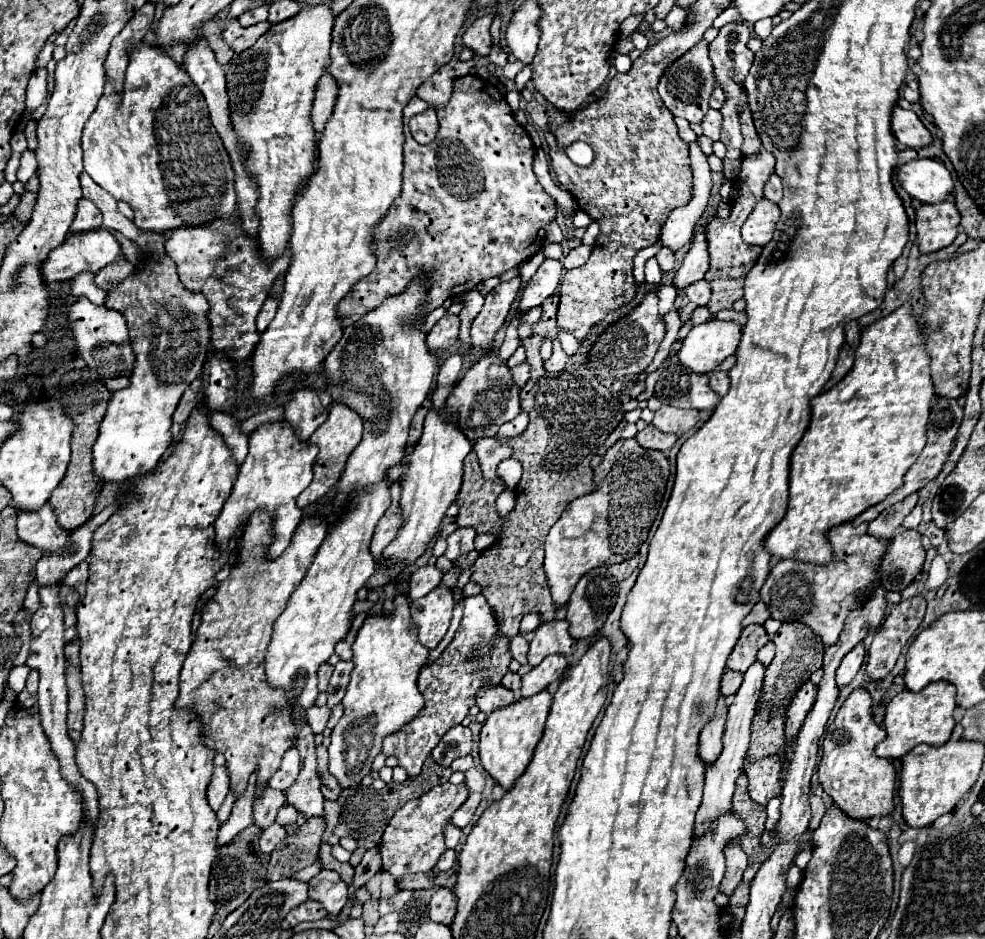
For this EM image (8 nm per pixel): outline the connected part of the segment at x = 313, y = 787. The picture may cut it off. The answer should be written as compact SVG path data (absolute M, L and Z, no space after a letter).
M308 724L300 726L296 748L300 752L302 764L300 764L300 774L296 782L286 790L286 800L304 818L324 816L324 808L322 808L324 796L320 794L320 776L316 770L316 744Z

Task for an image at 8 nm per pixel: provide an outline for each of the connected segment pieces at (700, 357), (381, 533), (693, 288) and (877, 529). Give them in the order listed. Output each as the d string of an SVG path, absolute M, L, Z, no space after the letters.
M712 318L688 332L678 360L698 374L708 374L736 352L740 336L742 326L738 322Z
M392 482L390 492L392 492L392 506L386 510L386 514L378 522L376 532L372 536L372 544L370 544L370 552L372 552L374 558L380 558L382 550L386 548L388 542L394 540L394 536L400 528L400 518L402 518L402 512L400 512L400 506L398 506L398 502L400 502L400 484Z
M700 280L700 282L694 282L686 288L686 294L690 298L690 302L698 304L698 306L708 306L708 300L710 300L710 286L706 280Z
M910 494L902 502L894 504L886 512L882 512L874 522L868 524L868 532L872 532L872 536L880 536L880 540L892 540L896 528L912 512L916 502L918 502L918 494Z

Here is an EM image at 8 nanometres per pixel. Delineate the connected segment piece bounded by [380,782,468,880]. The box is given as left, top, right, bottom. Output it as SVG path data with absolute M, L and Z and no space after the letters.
M442 784L426 792L424 796L410 800L404 804L390 820L384 830L380 852L384 870L388 870L396 880L410 872L428 872L438 862L440 854L446 850L444 846L444 826L452 818L452 814L464 804L468 798L468 788L464 784Z

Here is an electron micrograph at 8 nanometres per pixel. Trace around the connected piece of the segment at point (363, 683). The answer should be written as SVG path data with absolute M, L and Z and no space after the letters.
M398 594L394 604L396 610L392 616L368 616L352 646L354 670L342 700L344 716L332 730L332 744L328 746L328 772L338 780L342 790L360 786L374 758L382 752L382 740L412 722L424 706L416 680L420 668L428 664L430 650L420 646L416 632L410 630L408 598Z

